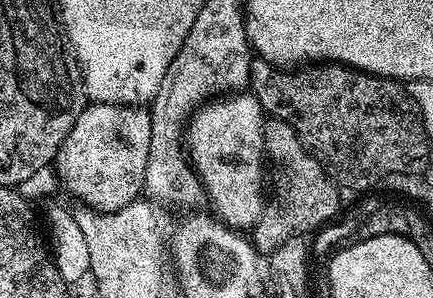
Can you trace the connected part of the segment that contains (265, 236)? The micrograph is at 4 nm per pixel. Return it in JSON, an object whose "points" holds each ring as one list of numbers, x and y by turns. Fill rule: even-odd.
{"points":[[270,117,262,124,264,133,264,155,268,160,268,198,263,202,260,217,252,228,252,242,254,250,259,253,269,253,284,245,288,237,309,235,326,226,341,212,338,199,334,199,334,187,322,179,322,171,314,167,314,159,306,156,302,139,286,122,277,117]]}

